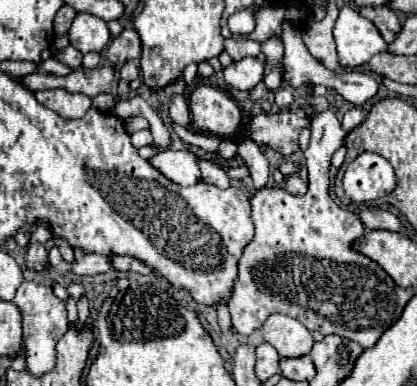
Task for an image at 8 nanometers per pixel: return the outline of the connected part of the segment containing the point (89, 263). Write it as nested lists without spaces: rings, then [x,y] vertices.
[[[84,255],[80,261],[72,263],[72,273],[76,275],[98,275],[112,269],[112,255]]]

